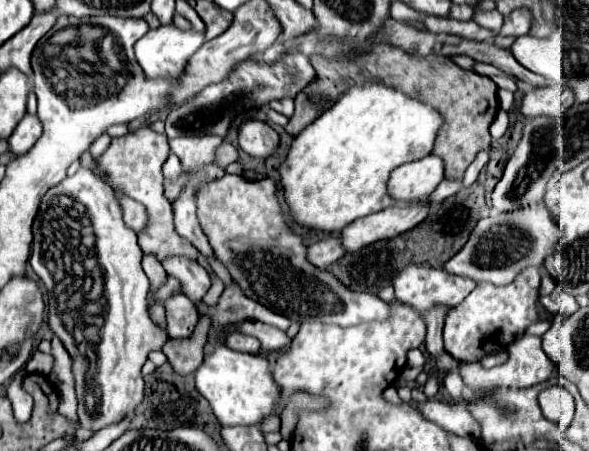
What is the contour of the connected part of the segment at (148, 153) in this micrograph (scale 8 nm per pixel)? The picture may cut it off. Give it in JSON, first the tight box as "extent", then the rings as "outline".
{"extent":[94,126,198,260],"outline":[[[144,126],[136,132],[126,134],[126,136],[112,138],[108,150],[102,156],[98,156],[94,162],[96,162],[96,168],[106,176],[104,180],[108,182],[108,186],[114,192],[120,192],[120,194],[144,204],[146,214],[148,214],[148,222],[146,222],[146,228],[138,232],[138,244],[144,254],[154,252],[154,254],[158,254],[158,260],[162,260],[166,256],[176,256],[176,254],[196,260],[198,252],[194,250],[194,246],[190,246],[190,242],[186,242],[174,230],[172,204],[164,196],[162,166],[164,166],[168,154],[170,154],[170,146],[168,146],[166,134],[158,134],[150,126]]]}

